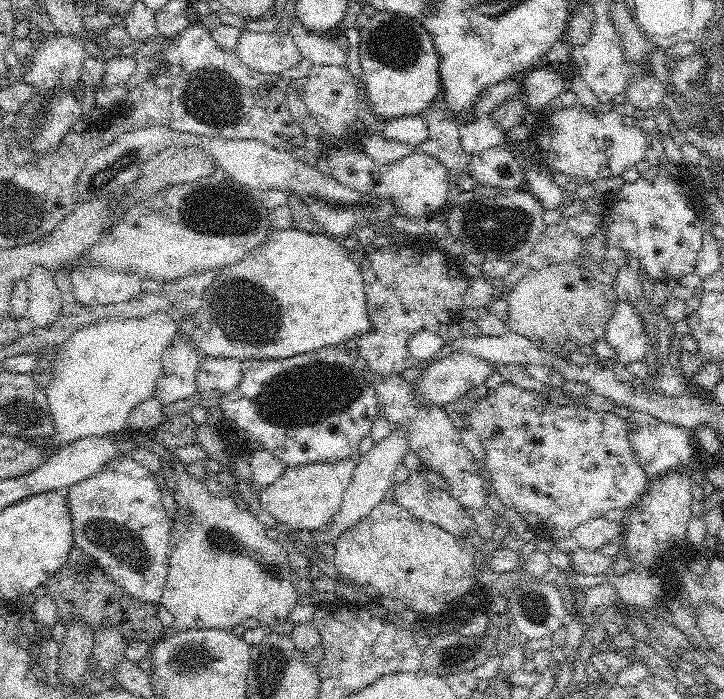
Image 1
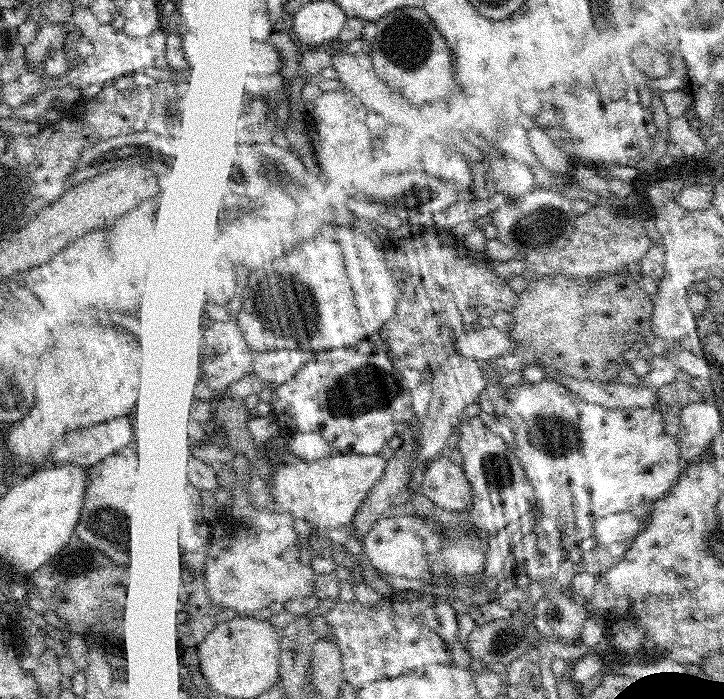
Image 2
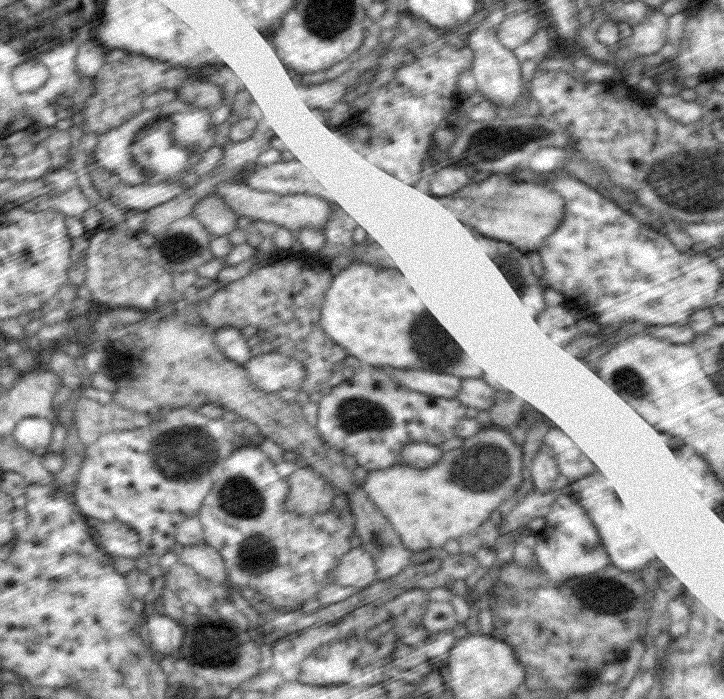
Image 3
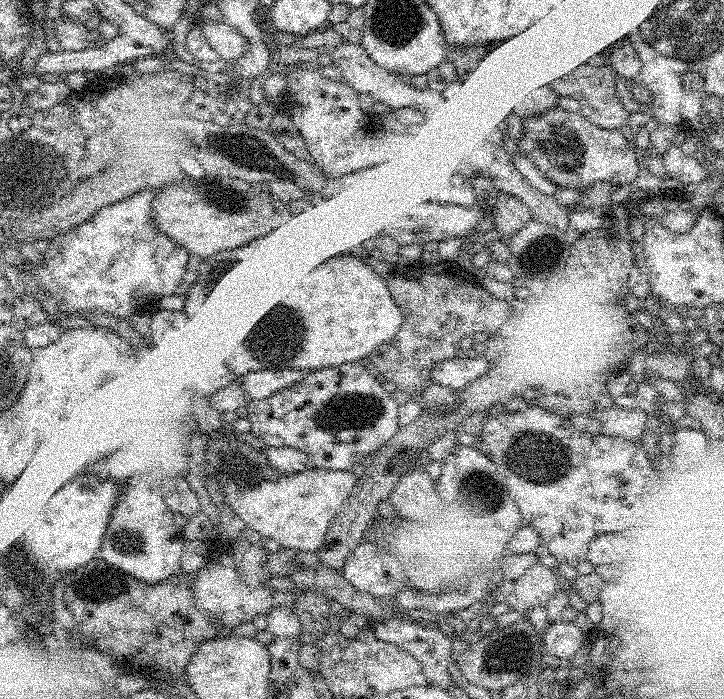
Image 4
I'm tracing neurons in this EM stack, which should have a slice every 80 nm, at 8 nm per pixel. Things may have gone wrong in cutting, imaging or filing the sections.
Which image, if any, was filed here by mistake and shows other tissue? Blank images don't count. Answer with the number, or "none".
none

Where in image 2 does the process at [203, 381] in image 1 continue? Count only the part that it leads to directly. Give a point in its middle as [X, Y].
[275, 367]

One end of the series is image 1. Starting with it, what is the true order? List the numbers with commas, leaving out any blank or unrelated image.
1, 2, 4, 3

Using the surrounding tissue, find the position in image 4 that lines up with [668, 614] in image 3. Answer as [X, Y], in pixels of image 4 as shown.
[40, 602]

